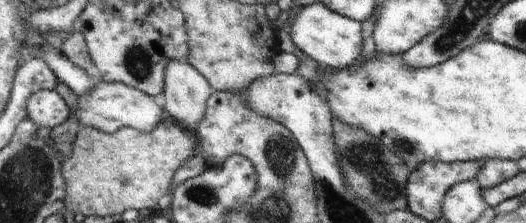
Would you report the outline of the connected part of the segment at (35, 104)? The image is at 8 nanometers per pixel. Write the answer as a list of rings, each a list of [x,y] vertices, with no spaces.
[[[55,89],[39,90],[26,103],[28,118],[39,128],[53,129],[69,118],[69,106]]]

